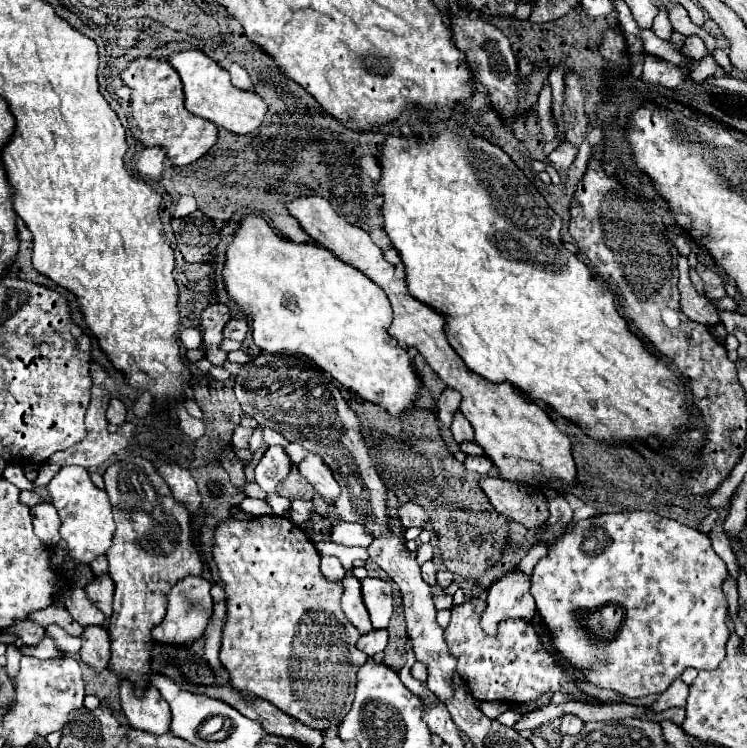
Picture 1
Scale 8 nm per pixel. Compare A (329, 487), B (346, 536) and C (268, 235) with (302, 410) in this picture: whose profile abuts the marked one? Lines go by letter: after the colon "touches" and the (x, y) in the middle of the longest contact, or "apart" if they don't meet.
A: touches (331, 472)
B: touches (362, 525)
C: touches (308, 359)

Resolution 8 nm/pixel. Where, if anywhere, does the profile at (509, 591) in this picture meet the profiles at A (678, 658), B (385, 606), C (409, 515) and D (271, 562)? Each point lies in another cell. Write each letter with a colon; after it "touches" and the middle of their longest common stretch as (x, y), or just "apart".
A: touches (531, 594)
B: apart
C: apart
D: apart

